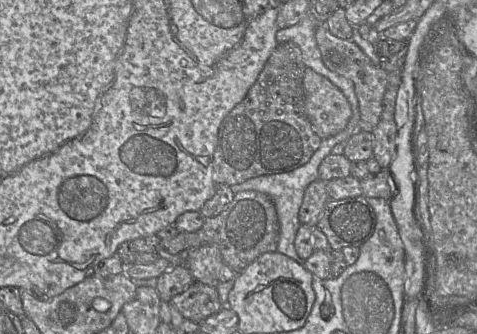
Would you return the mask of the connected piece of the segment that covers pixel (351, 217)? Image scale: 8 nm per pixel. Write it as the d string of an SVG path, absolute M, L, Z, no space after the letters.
M364 195L330 199L317 227L326 235L331 250L360 248L374 233L376 216Z

